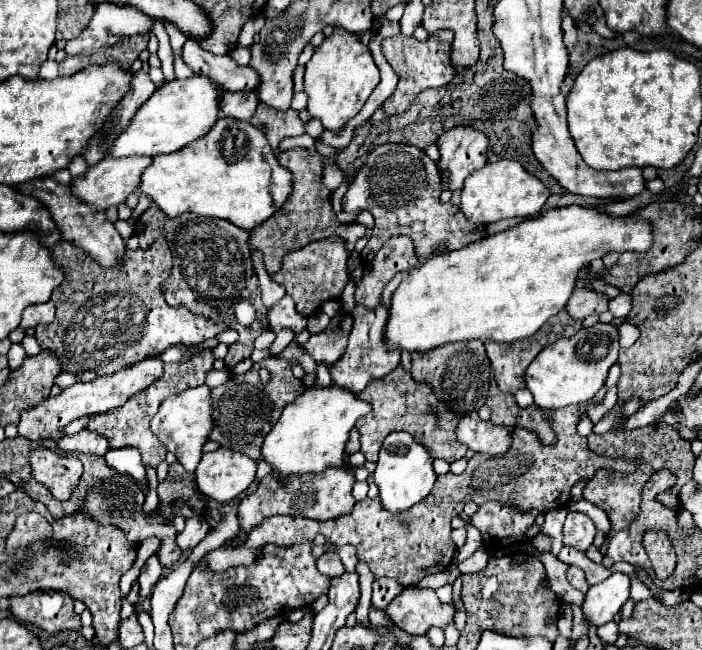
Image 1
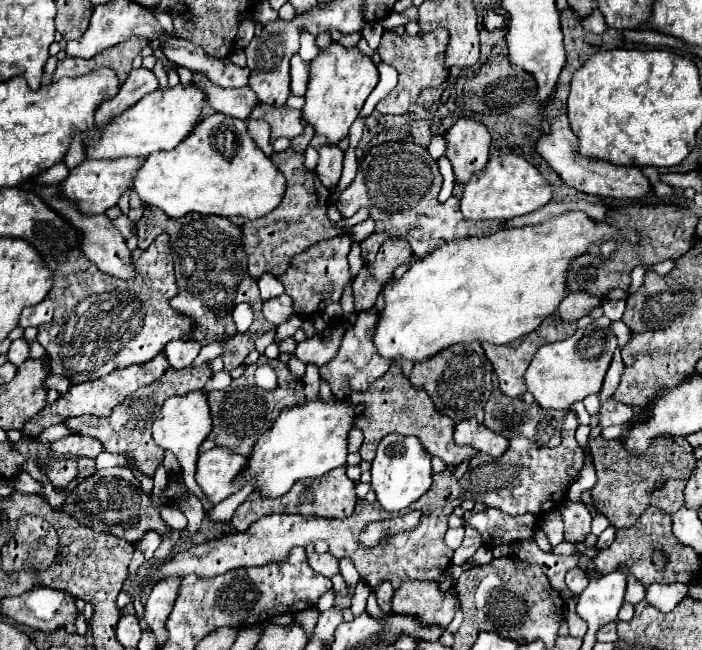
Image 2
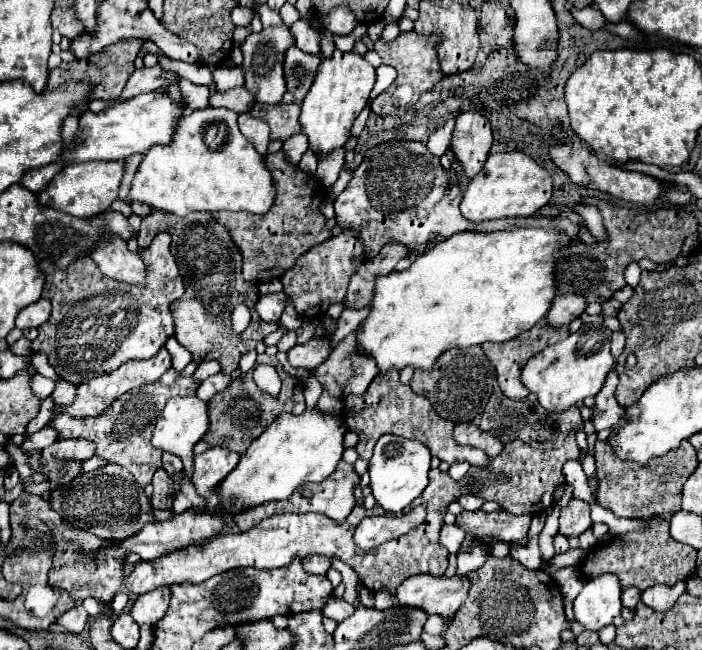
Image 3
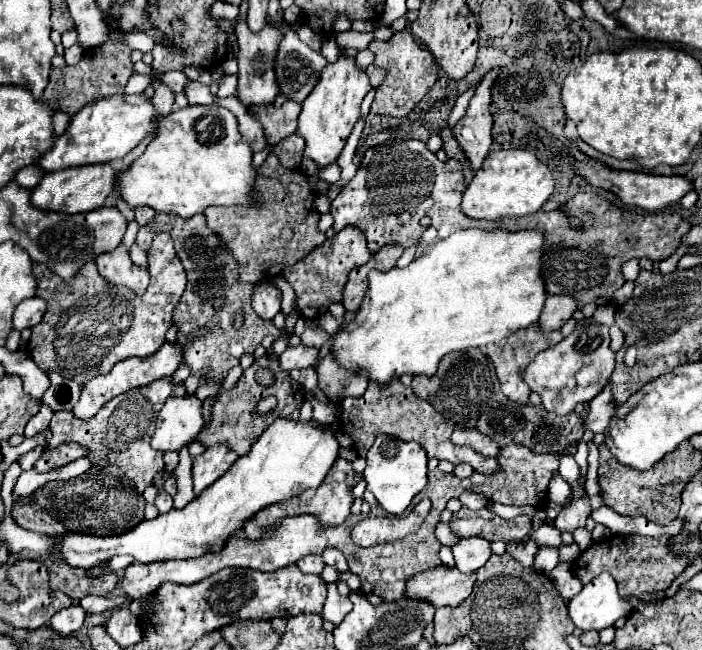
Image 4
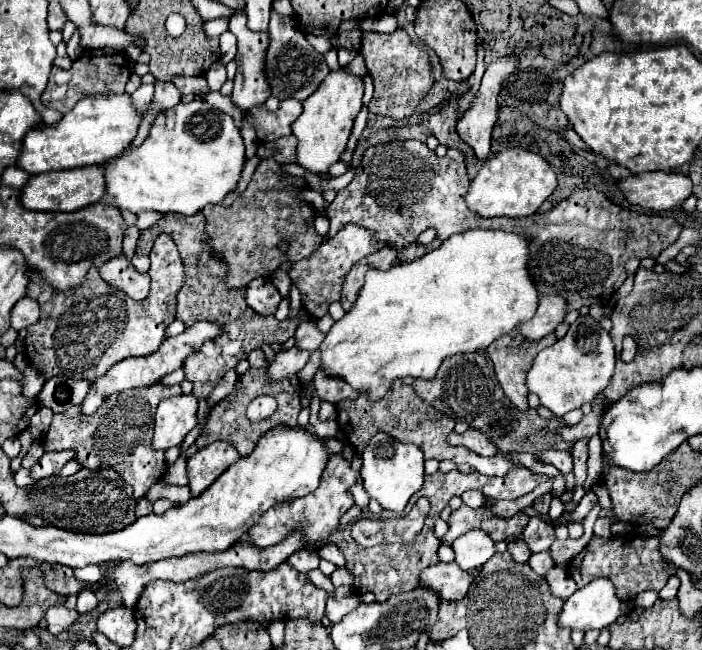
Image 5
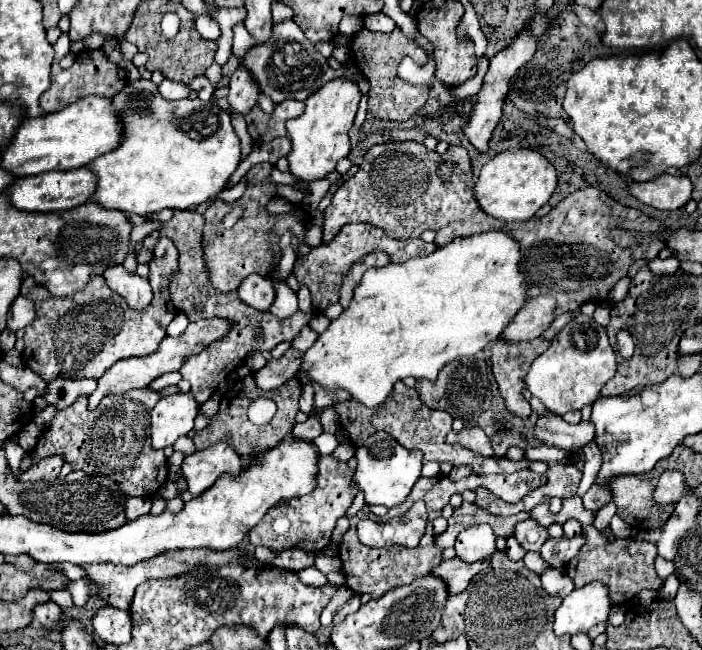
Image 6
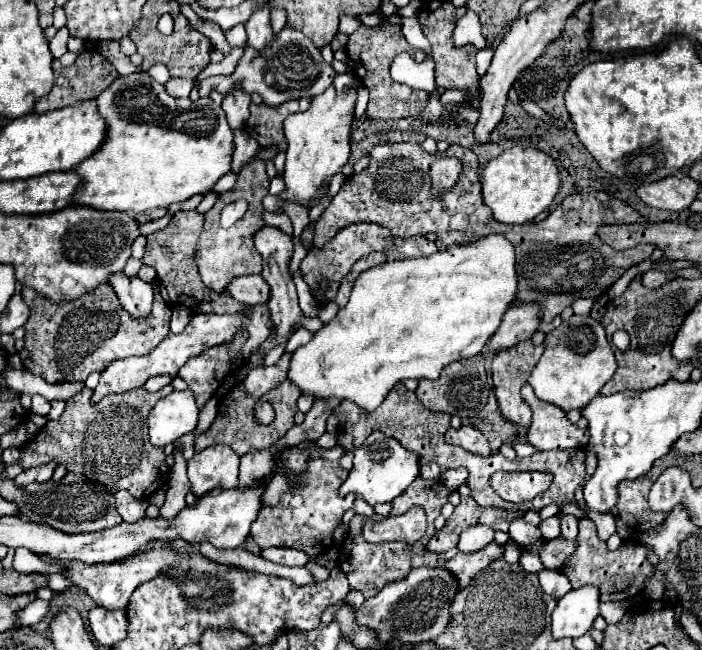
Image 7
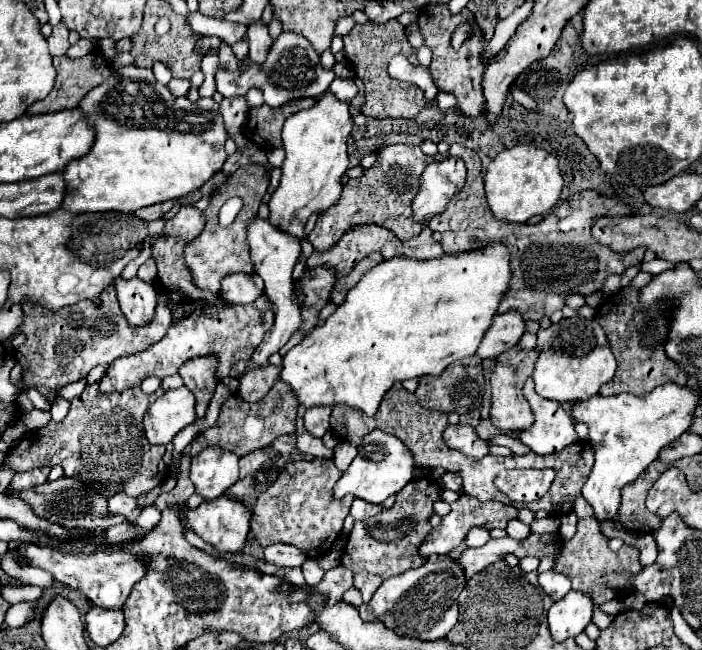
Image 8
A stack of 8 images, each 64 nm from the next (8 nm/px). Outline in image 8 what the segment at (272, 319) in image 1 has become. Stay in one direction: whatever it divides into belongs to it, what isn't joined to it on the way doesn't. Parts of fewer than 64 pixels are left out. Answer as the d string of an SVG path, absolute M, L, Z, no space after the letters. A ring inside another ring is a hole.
M228 274L222 278L220 298L230 304L250 304L264 292L264 282L256 274Z

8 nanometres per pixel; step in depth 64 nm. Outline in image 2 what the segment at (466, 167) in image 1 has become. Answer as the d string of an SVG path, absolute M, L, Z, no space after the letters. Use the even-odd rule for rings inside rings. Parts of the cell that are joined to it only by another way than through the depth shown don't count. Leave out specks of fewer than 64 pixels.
M462 116L446 132L446 158L452 162L456 182L468 182L472 174L484 170L490 150L490 132L488 128L470 118Z

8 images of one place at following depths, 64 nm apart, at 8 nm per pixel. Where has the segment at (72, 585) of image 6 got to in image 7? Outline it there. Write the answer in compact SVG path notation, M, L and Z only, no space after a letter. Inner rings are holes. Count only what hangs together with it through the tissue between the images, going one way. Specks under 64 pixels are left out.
M34 572L32 576L42 576L48 584L50 590L64 590L64 588L70 588L72 584L68 584L68 580L64 580L64 576L60 574L40 574L40 572Z

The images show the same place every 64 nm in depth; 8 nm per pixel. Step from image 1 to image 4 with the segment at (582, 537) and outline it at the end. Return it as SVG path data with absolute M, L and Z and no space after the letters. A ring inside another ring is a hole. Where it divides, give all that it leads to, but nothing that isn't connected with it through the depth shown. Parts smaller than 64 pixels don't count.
M582 496L582 498L574 498L568 506L564 507L564 510L558 514L558 518L554 520L554 526L558 530L576 530L580 526L584 526L588 514L592 512L590 508L590 498L588 496Z

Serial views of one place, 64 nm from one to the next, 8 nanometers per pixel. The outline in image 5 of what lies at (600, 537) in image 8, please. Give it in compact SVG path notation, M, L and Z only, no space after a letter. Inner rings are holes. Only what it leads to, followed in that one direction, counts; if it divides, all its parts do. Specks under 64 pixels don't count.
M592 536L592 540L584 546L584 550L570 562L570 574L578 588L586 586L594 578L608 578L614 588L616 596L622 602L632 600L642 590L656 590L660 592L668 582L668 576L676 572L674 564L664 564L664 558L658 550L660 542L654 536L616 536L604 540L600 536Z

